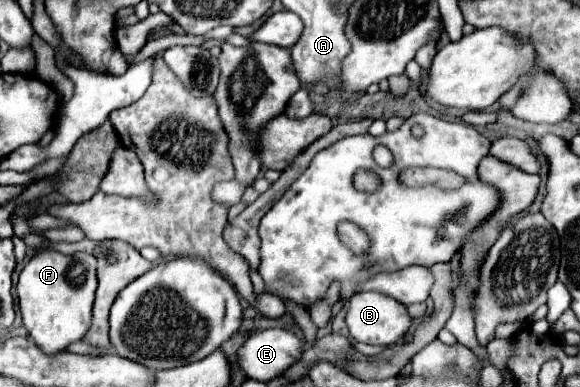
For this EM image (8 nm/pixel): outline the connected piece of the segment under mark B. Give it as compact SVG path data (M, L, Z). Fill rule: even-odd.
M358 292L348 300L346 308L348 308L346 324L348 324L350 336L364 344L394 346L396 342L400 342L404 338L404 334L412 326L412 318L410 318L406 306L380 292Z

